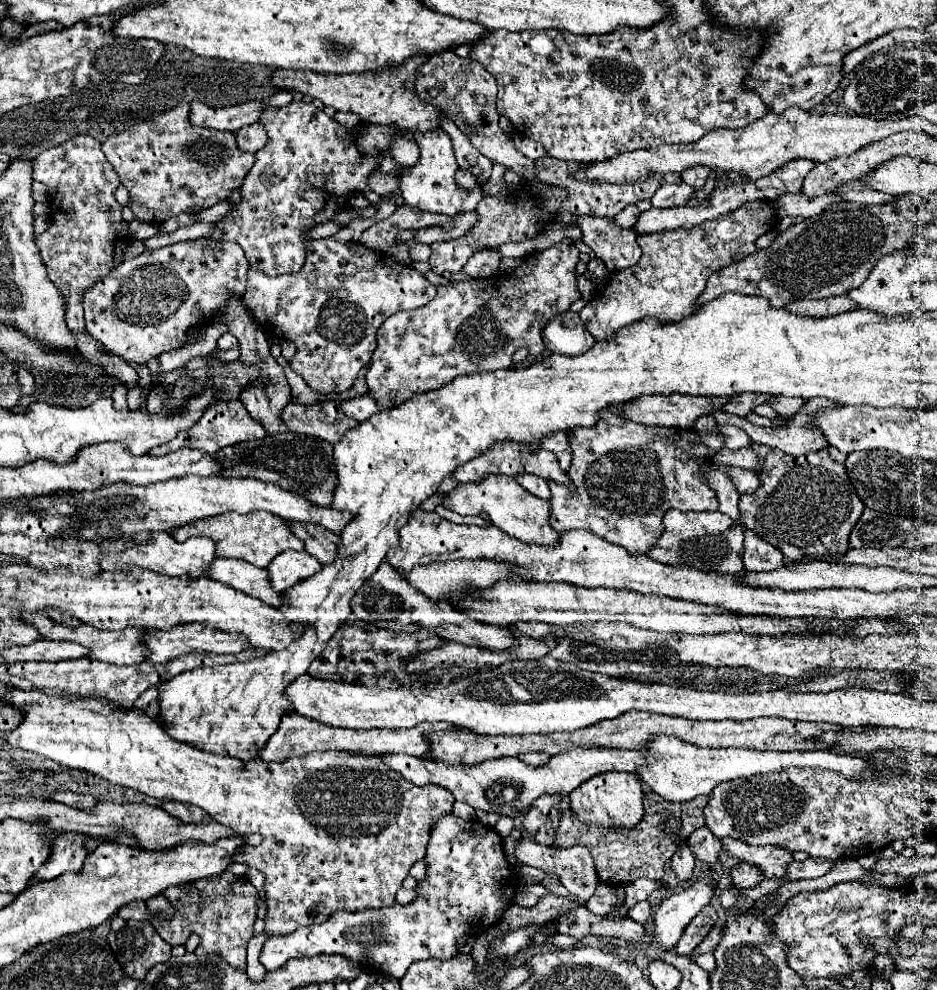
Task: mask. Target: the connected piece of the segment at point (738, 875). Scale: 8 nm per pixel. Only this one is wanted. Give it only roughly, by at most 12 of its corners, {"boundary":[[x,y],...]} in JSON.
{"boundary":[[741,861],[731,869],[735,887],[755,887],[765,879],[757,865]]}

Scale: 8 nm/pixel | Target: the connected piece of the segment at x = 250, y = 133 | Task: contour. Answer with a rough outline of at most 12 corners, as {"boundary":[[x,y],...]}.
{"boundary":[[261,123],[235,131],[243,151],[257,153],[267,143]]}

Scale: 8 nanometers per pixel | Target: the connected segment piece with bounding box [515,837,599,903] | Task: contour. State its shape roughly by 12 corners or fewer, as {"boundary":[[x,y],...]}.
{"boundary":[[515,845],[515,859],[555,873],[561,885],[587,903],[599,885],[593,857],[583,845]]}

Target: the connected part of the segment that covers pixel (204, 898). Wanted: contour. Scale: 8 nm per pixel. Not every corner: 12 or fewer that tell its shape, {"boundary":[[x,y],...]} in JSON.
{"boundary":[[227,871],[162,892],[171,920],[145,901],[119,909],[171,945],[191,933],[243,971],[257,889]]}

